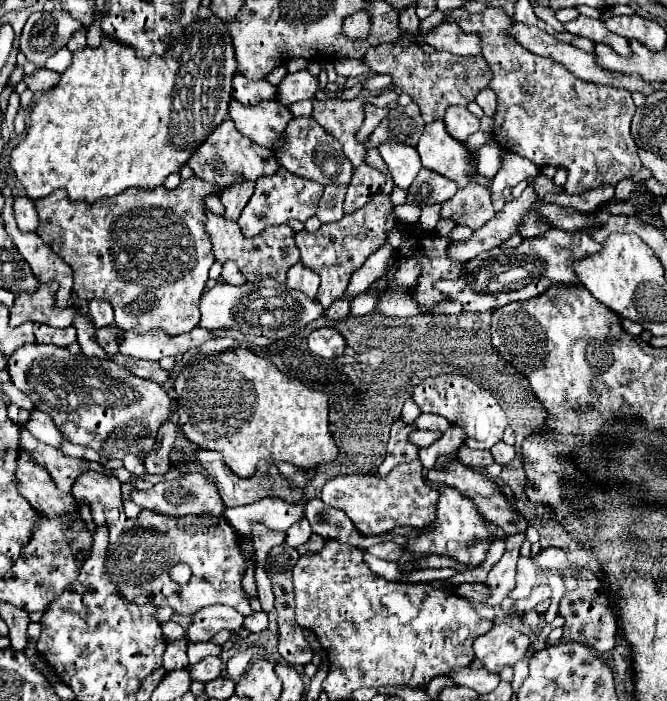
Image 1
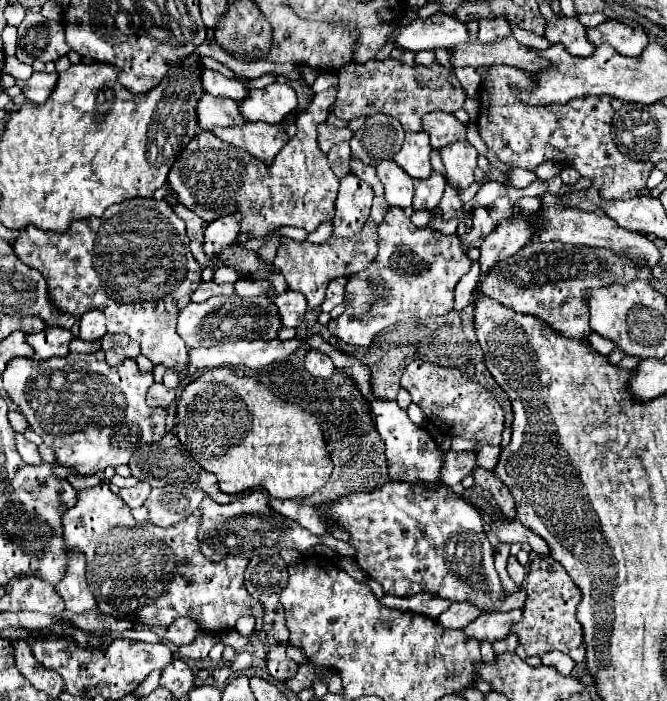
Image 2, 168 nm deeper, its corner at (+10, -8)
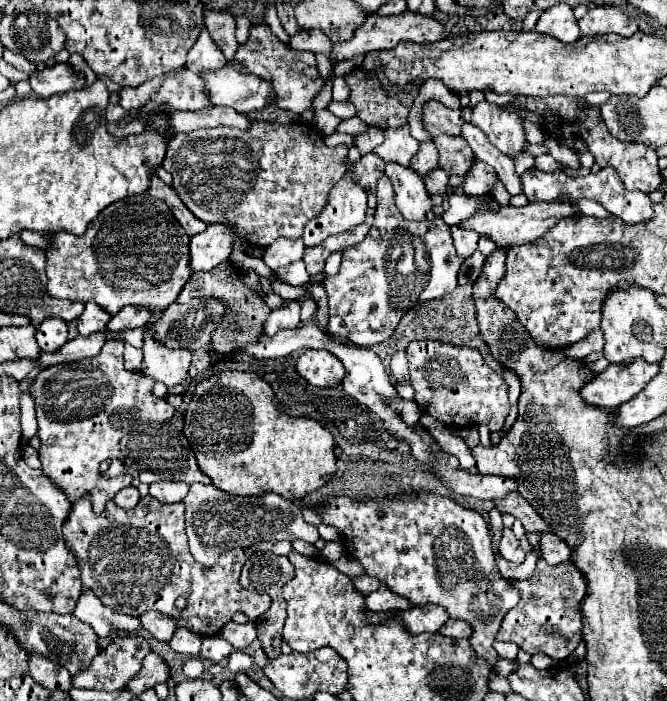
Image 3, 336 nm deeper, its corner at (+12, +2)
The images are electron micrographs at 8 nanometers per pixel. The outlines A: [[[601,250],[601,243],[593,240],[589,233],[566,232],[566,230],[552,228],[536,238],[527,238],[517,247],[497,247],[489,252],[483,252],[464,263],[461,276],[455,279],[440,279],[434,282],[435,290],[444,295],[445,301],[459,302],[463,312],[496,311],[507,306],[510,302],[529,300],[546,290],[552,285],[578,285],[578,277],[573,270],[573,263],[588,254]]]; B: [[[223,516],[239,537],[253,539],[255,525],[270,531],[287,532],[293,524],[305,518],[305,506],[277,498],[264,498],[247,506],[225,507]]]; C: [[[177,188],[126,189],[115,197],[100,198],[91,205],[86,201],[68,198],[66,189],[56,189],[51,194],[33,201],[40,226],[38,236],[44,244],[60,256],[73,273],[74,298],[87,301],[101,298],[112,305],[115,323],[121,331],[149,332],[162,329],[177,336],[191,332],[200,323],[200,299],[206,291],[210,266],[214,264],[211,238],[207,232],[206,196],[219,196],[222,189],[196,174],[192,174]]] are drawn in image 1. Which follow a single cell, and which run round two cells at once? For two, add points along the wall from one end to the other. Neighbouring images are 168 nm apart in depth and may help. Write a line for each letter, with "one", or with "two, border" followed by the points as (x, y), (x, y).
A: one
B: one
C: one

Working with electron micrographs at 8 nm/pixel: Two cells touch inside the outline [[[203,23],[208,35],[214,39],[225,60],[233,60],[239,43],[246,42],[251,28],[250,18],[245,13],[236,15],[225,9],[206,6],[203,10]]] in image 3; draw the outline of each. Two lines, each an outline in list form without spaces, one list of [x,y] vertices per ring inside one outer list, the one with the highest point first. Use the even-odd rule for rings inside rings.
[[[206,6],[203,16],[205,30],[214,39],[214,43],[225,56],[225,60],[233,60],[239,45],[235,36],[235,15],[225,9]]]
[[[245,13],[235,15],[235,36],[238,43],[243,43],[248,40],[250,28],[250,18]]]

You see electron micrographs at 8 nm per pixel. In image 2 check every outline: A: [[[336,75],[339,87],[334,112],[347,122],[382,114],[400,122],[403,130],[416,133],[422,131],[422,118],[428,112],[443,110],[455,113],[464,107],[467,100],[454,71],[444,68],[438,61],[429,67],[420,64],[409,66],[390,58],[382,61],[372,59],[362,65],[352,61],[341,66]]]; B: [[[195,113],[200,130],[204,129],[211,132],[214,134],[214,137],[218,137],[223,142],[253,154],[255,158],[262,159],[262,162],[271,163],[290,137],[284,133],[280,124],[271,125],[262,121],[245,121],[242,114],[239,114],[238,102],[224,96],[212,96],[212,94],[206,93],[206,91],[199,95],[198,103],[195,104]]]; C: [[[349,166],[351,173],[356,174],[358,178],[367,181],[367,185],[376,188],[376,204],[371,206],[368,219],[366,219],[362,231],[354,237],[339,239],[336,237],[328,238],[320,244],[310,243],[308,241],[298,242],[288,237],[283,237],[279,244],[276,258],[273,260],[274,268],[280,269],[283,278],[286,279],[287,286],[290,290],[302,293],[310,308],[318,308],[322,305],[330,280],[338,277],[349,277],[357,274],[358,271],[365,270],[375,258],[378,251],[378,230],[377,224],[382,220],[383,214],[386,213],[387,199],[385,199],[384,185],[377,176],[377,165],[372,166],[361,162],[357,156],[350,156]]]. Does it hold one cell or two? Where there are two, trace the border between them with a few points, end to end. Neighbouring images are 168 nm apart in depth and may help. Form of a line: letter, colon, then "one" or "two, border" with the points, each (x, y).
A: one
B: two, border (244, 122), (237, 125), (215, 125), (209, 131)
C: one

